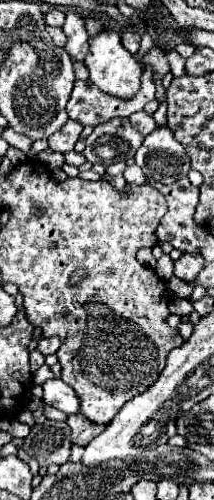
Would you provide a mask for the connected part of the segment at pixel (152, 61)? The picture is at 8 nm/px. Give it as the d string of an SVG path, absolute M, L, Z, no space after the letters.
M154 46L142 60L142 64L148 64L154 68L154 82L156 82L156 100L164 102L164 88L162 88L162 78L170 72L170 66L168 66L168 60L166 60L166 54Z

